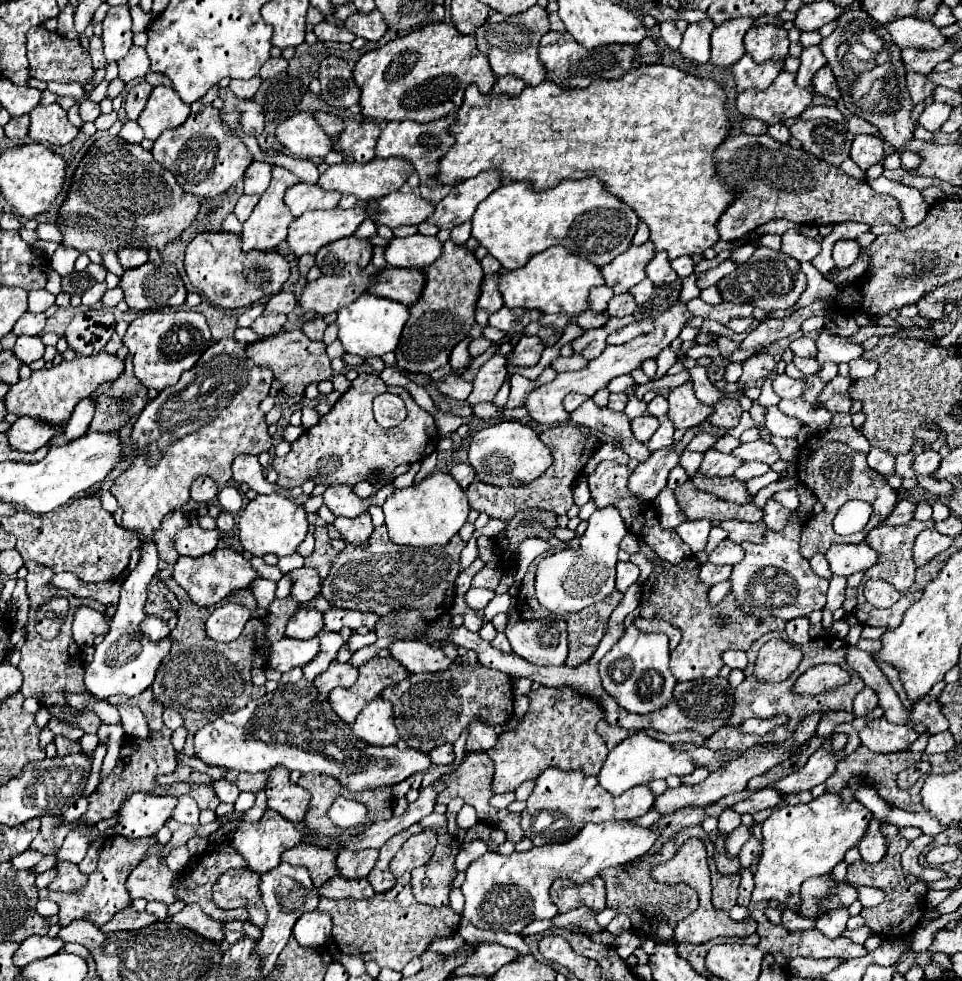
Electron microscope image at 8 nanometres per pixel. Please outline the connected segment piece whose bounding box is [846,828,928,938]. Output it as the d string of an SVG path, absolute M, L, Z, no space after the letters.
M882 828L882 834L886 836L886 858L882 858L876 864L868 864L864 860L856 860L852 864L848 864L848 876L846 880L850 880L856 886L876 886L882 888L886 892L886 898L880 906L876 908L862 908L862 918L866 918L866 926L872 928L874 934L878 936L894 936L894 938L902 938L906 936L922 918L922 912L926 908L926 892L928 892L928 884L926 882L916 882L916 884L908 884L906 876L900 868L900 856L908 846L908 840L904 840L898 834L898 828Z

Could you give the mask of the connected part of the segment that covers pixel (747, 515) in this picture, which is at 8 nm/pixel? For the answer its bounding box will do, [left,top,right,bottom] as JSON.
[674,480,764,522]

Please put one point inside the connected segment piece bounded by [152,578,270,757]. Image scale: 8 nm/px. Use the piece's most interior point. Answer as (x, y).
(201, 681)

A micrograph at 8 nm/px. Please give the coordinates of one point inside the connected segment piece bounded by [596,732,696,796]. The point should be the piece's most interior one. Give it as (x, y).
(638, 759)

